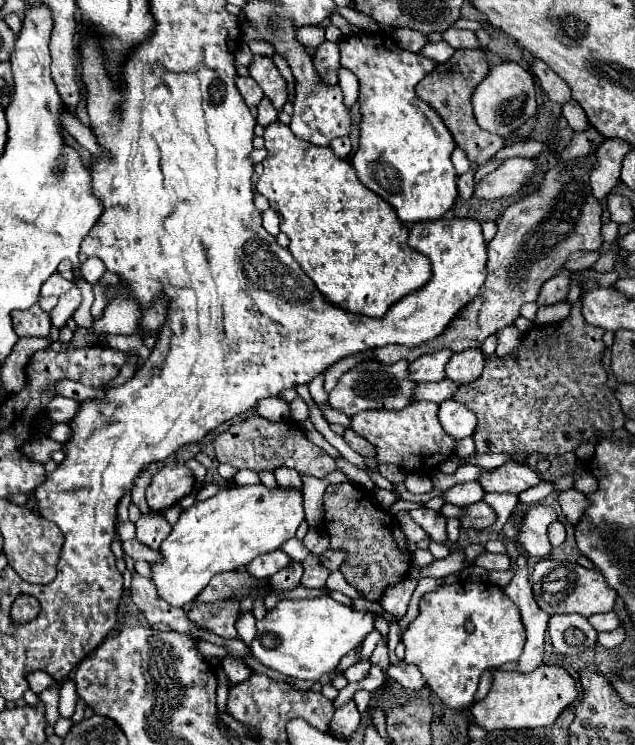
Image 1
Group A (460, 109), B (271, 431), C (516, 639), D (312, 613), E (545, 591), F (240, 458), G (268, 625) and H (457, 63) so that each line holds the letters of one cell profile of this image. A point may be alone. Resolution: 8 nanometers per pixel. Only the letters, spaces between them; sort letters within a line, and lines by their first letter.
A H
B F
C
D G
E

